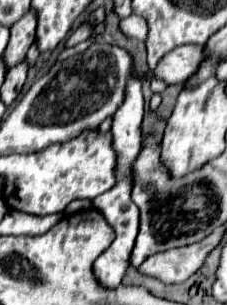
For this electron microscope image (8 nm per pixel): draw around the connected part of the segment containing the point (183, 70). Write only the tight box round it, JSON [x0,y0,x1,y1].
[148,45,204,85]

